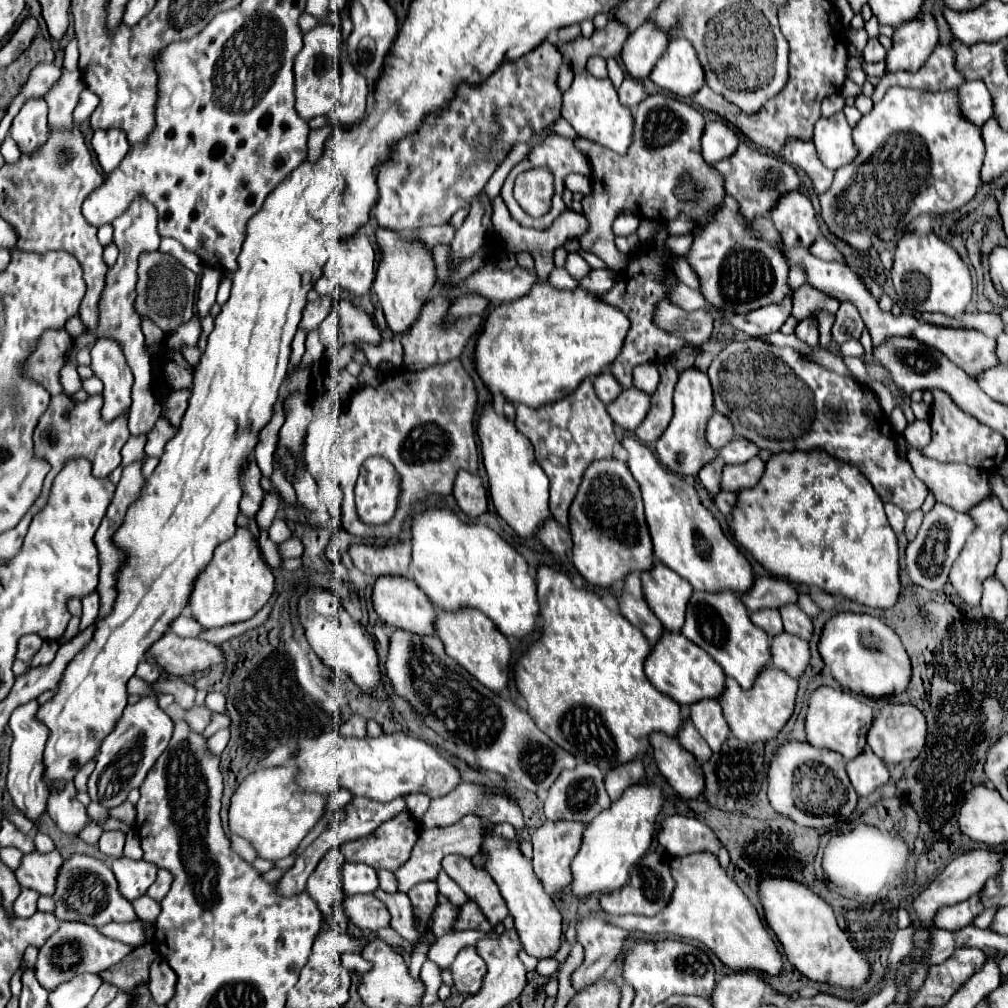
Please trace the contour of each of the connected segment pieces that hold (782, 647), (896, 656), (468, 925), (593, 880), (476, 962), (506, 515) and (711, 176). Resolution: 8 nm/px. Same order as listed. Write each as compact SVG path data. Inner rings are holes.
M787 631L775 635L771 639L771 663L791 677L799 677L809 663L807 641L799 641L799 637L791 637Z
M839 613L831 617L823 627L817 649L823 663L831 669L835 681L839 681L841 687L853 693L867 697L885 697L903 693L909 683L911 661L897 633L871 615Z
M467 901L459 907L459 915L451 931L465 931L465 929L479 929L483 933L489 933L493 929L483 911L479 909L479 905L475 905L475 901Z
M647 783L633 785L631 789L627 789L627 793L623 793L623 797L619 797L619 801L613 801L609 809L605 809L595 817L595 821L591 821L591 825L583 831L581 849L571 863L571 885L577 897L587 897L591 893L611 893L625 885L629 867L647 853L653 841L655 821L663 809L663 801L663 789Z
M465 947L459 951L457 959L451 965L451 975L455 979L455 987L463 995L473 995L481 989L483 977L487 973L487 963L479 957L475 947Z
M485 403L477 417L477 435L481 441L483 465L489 475L489 491L497 513L519 533L533 535L535 529L551 517L549 511L549 481L535 461L531 443L515 429L515 423L499 415L491 403Z
M655 93L645 97L635 111L633 145L625 155L619 155L611 149L601 149L601 145L595 145L587 139L575 139L575 145L589 157L593 169L593 193L583 199L583 215L591 223L589 233L579 239L583 251L591 251L601 257L613 271L623 271L627 267L627 255L615 249L615 235L611 231L611 223L619 211L639 215L641 209L643 219L655 219L659 223L667 223L685 211L691 213L691 219L695 219L697 227L693 233L703 229L705 223L699 221L699 217L703 217L711 205L721 205L725 197L723 177L719 177L719 173L715 173L715 169L711 169L711 165L703 161L701 155L703 123L705 117L695 107ZM683 171L693 175L701 187L701 197L697 203L681 203L673 195L673 187L677 185L677 179Z

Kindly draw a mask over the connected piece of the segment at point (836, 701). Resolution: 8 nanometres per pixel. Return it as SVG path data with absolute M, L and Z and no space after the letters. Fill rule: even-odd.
M819 687L809 697L809 707L805 715L805 735L807 741L815 747L829 747L845 757L845 761L857 757L865 747L865 733L875 717L875 711L861 703L857 697L843 689L833 687Z

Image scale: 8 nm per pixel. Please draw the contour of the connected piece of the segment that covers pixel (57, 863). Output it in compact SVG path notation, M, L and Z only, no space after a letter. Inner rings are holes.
M35 851L31 855L23 855L15 877L21 887L31 887L39 895L51 897L51 893L55 893L55 877L59 877L63 861L65 859L57 851L47 855Z

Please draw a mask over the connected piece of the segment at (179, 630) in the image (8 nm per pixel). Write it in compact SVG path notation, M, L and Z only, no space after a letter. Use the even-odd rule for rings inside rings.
M184 613L179 615L179 617L171 623L170 627L170 630L183 638L195 638L202 629L203 627L197 621Z

